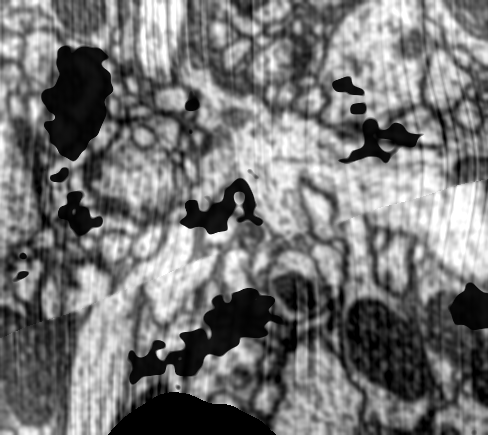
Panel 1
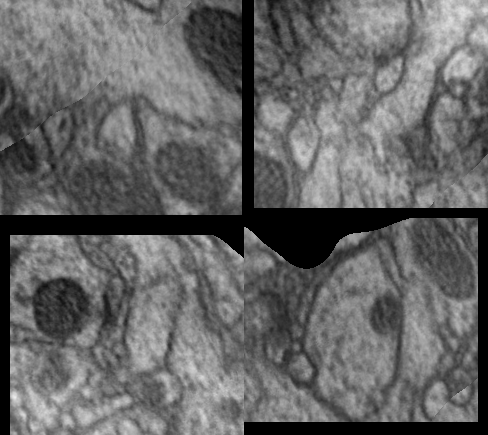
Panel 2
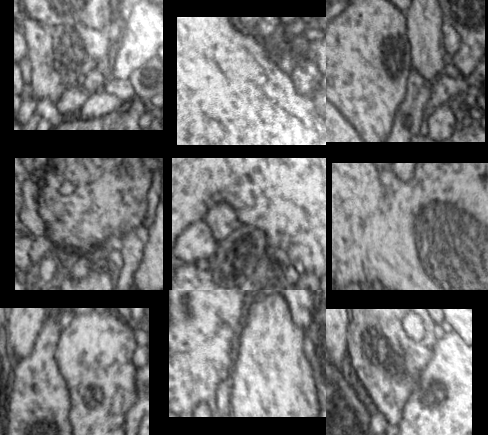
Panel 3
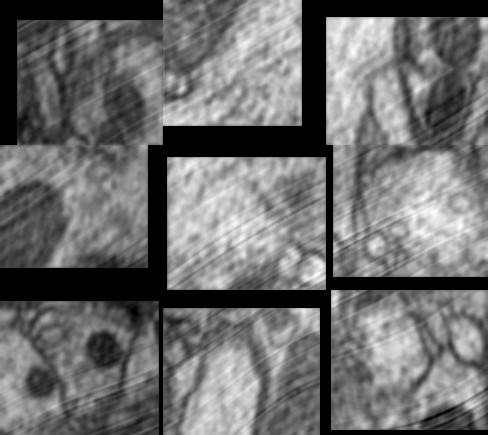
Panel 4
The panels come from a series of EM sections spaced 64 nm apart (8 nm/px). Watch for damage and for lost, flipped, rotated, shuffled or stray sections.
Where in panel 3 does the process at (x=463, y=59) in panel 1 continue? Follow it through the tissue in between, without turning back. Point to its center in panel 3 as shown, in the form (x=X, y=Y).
(x=453, y=38)

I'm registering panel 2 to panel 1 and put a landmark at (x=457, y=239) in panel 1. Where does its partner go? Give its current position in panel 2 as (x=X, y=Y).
(x=177, y=94)

